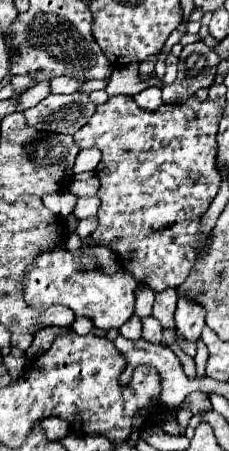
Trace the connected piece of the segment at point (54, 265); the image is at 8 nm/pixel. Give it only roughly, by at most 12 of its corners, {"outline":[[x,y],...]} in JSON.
{"outline":[[59,242],[37,254],[23,298],[45,310],[69,306],[101,330],[121,328],[137,280],[108,276]]}

